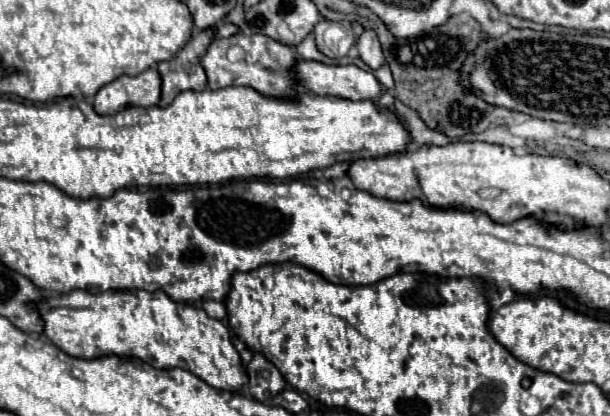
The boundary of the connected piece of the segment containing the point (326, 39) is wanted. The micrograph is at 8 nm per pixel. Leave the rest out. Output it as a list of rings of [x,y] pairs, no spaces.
[[[322,20],[314,28],[316,46],[328,58],[342,58],[348,54],[350,46],[356,42],[352,26],[348,22],[330,22]]]

